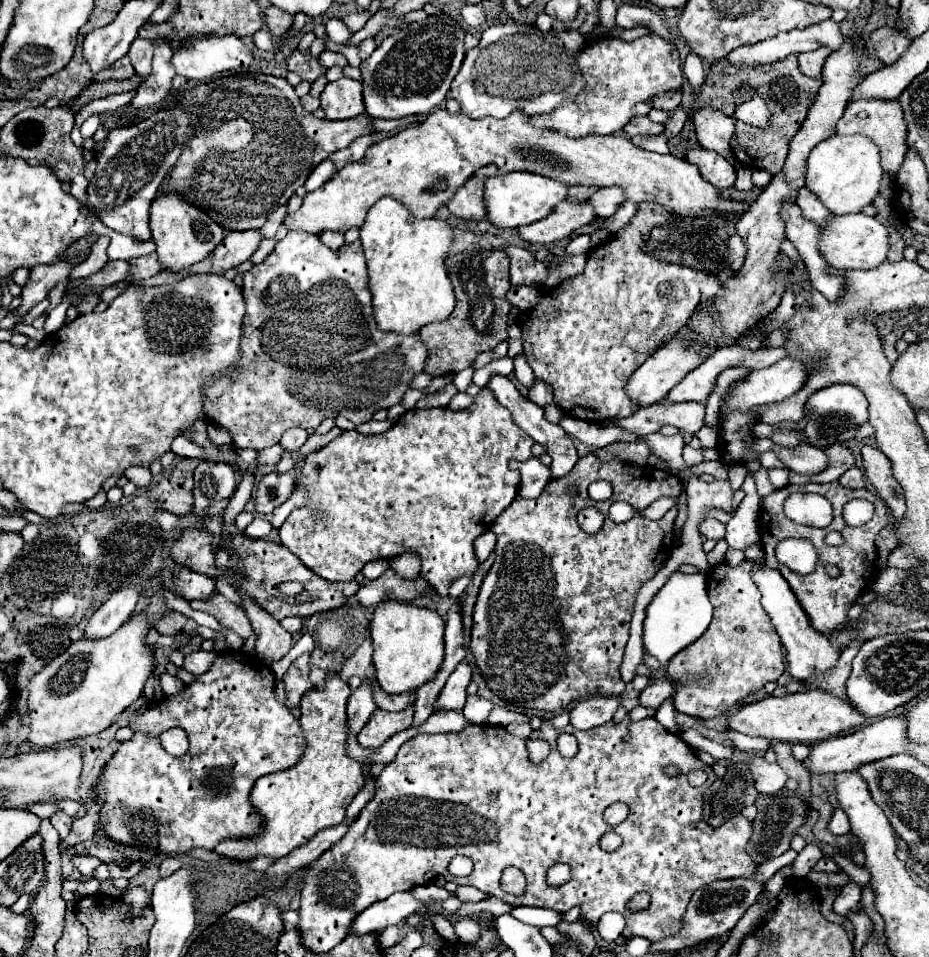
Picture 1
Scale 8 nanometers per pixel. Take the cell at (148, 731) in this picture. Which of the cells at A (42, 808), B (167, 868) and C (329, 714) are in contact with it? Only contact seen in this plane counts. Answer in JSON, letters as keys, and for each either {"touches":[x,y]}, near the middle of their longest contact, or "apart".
{"A":"apart","B":{"touches":[170,854]},"C":{"touches":[253,786]}}

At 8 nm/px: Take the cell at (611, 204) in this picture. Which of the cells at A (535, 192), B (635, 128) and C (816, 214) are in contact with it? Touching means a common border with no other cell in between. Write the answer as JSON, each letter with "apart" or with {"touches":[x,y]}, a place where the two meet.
{"A":"apart","B":"apart","C":"apart"}

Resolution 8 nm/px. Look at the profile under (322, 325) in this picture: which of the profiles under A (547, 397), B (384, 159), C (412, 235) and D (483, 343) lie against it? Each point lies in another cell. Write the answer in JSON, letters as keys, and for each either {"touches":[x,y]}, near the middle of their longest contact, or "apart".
{"A":"apart","B":{"touches":[304,231]},"C":{"touches":[371,298]},"D":{"touches":[427,347]}}

